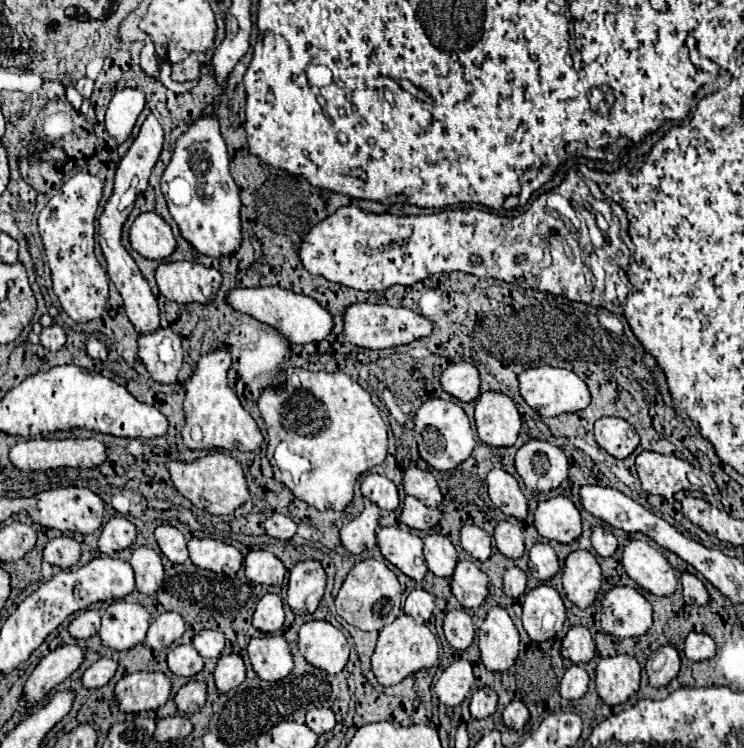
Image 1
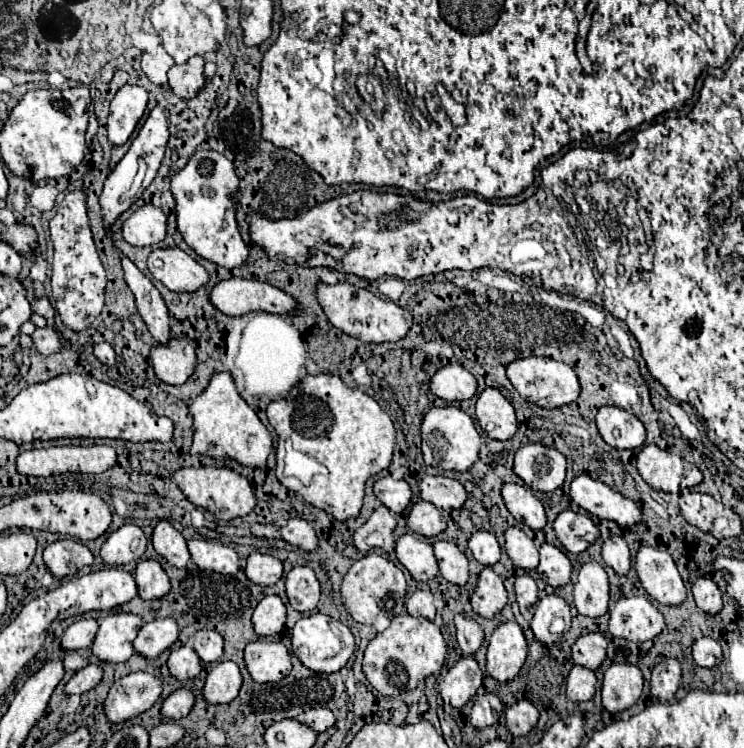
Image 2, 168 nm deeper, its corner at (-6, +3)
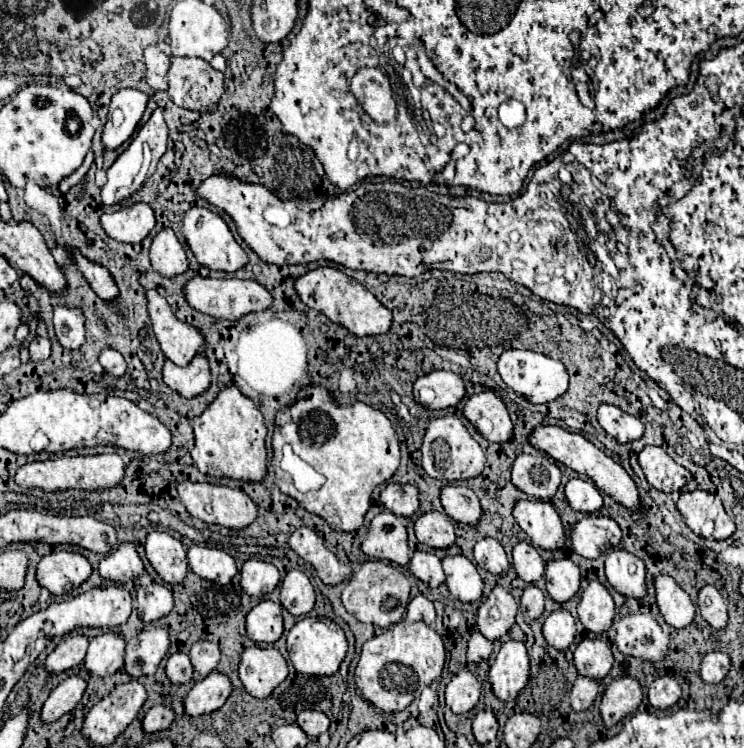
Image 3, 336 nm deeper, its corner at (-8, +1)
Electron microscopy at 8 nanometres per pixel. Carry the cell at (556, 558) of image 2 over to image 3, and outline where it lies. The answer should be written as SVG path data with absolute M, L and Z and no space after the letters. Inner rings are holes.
M570 558L546 564L546 590L558 604L568 602L580 590L580 578L580 568Z

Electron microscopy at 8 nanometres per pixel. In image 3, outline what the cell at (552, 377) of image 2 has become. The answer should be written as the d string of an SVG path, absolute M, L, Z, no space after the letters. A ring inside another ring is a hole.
M506 350L498 360L498 372L506 386L532 404L546 404L560 398L568 390L568 372L560 360L552 360L532 350Z

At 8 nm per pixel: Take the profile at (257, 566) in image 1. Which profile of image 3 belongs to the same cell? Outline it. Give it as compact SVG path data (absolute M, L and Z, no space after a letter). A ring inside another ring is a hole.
M248 560L242 564L240 588L248 596L262 598L262 596L270 594L276 588L278 580L280 580L280 574L278 574L276 566L272 566L272 564L266 564L262 560Z

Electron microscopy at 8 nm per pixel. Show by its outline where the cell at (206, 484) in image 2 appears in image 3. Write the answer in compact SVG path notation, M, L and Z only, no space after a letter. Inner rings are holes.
M182 482L178 484L178 496L182 504L188 508L188 512L208 524L218 524L230 530L240 530L246 528L256 520L256 504L242 492L242 490L232 490L228 486L218 486L218 484L198 484L198 482Z

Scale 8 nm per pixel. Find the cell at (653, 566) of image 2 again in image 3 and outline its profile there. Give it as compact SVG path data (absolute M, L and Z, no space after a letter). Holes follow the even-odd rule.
M662 574L654 580L654 586L656 586L658 608L660 608L660 614L664 616L666 624L670 624L672 628L690 626L694 620L696 608L694 608L690 596L676 584L676 580Z

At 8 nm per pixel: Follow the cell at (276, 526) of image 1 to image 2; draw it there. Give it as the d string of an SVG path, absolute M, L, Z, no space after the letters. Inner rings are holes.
M292 518L292 520L288 520L288 522L284 522L282 526L280 526L280 534L282 534L282 538L288 542L288 544L292 544L292 546L298 546L298 548L302 548L302 550L316 550L316 546L318 546L318 538L316 538L316 534L314 534L314 530L308 526L308 522L306 520L302 520L302 518Z

